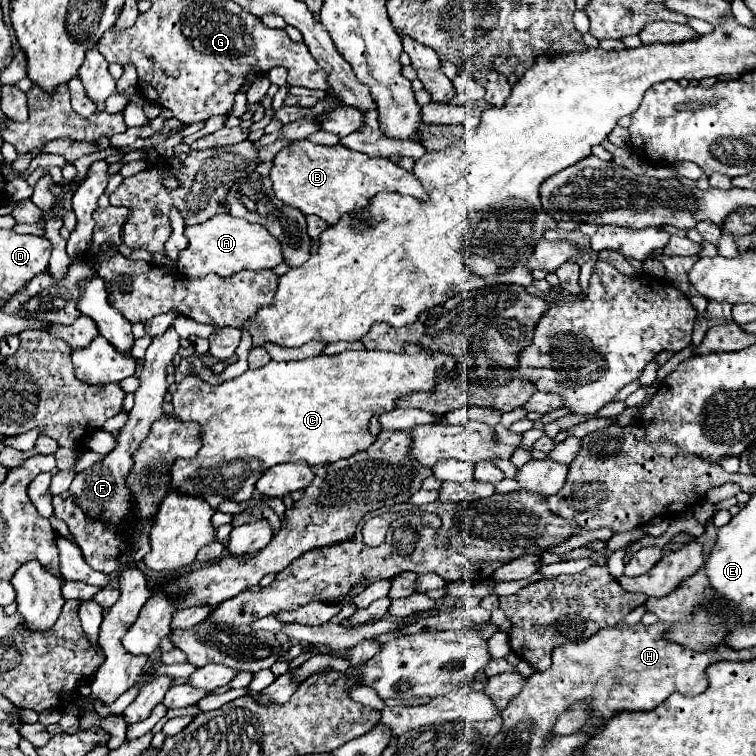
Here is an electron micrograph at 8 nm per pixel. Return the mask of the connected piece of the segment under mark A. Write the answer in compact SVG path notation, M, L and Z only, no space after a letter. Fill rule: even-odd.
M214 215L210 221L186 227L188 247L180 253L178 271L186 277L204 277L216 273L220 277L230 277L244 269L272 269L282 263L280 241L268 233L264 225L254 225L246 219L232 215Z

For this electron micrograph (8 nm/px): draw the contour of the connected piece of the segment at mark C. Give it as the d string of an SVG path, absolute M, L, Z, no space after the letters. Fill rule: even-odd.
M406 343L402 353L390 351L344 351L328 357L318 355L304 361L276 363L270 361L266 367L248 369L244 375L226 381L222 385L204 383L198 375L190 373L180 383L172 397L174 415L182 421L198 421L202 427L202 449L196 459L178 459L172 467L172 489L184 495L196 495L208 501L210 507L218 507L222 501L232 499L244 503L254 493L254 483L272 465L288 461L306 461L312 465L332 463L364 451L376 441L370 433L370 419L380 417L396 409L396 401L416 391L434 391L440 377L456 379L456 361L452 355L432 353L420 345Z

